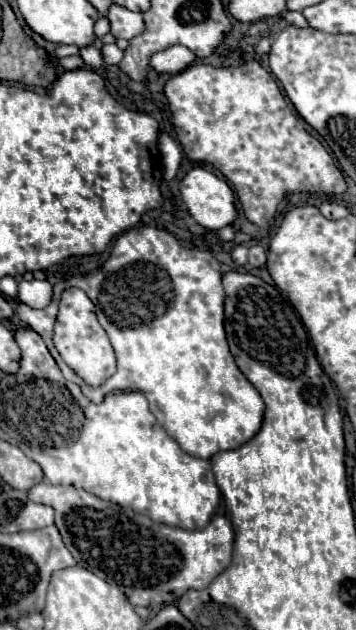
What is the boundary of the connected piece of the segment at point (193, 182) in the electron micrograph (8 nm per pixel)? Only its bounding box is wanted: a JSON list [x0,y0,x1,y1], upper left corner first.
[179,166,237,230]

